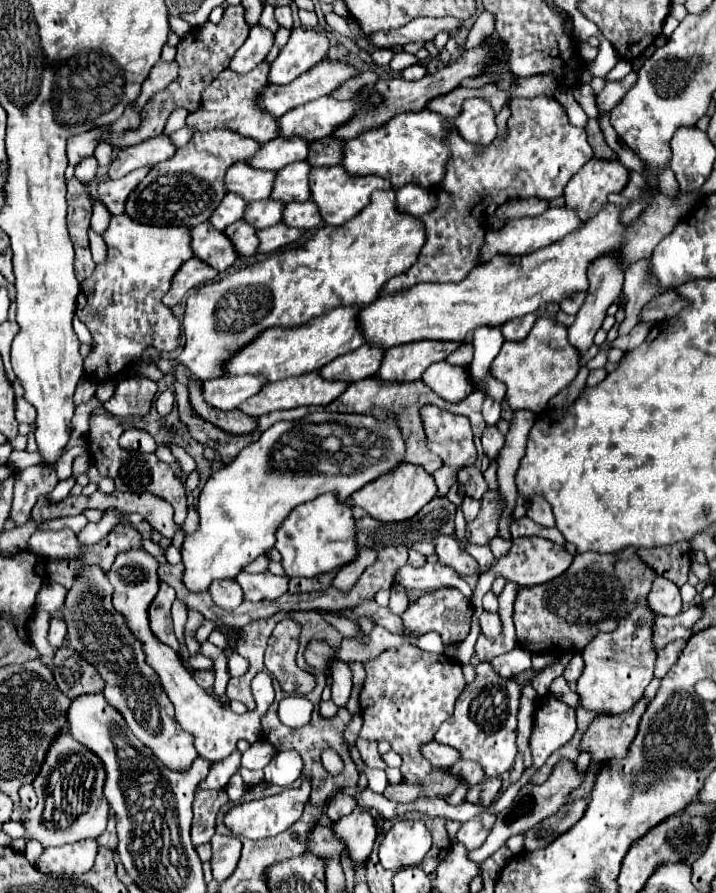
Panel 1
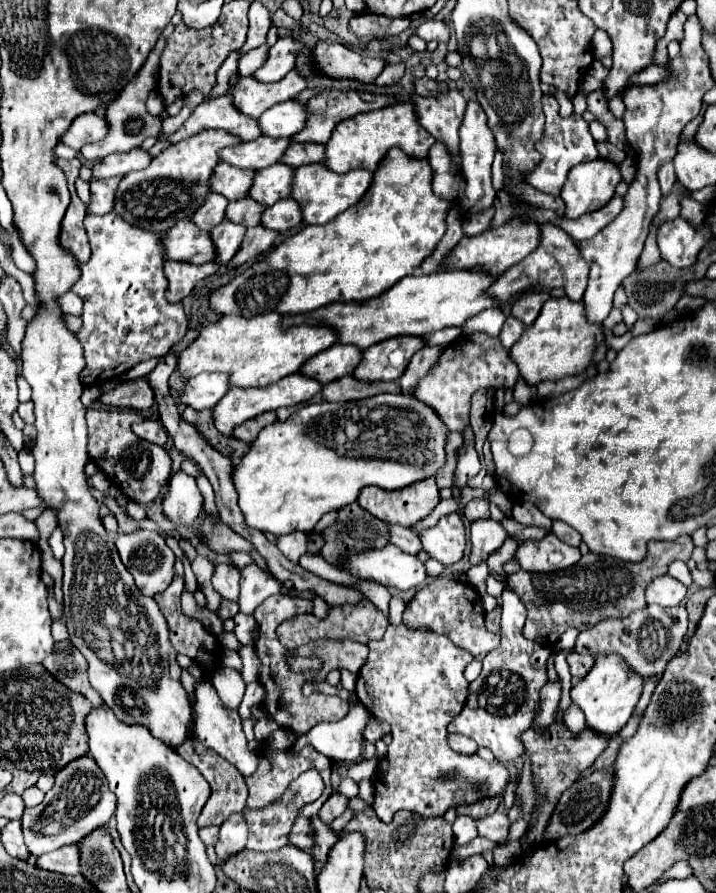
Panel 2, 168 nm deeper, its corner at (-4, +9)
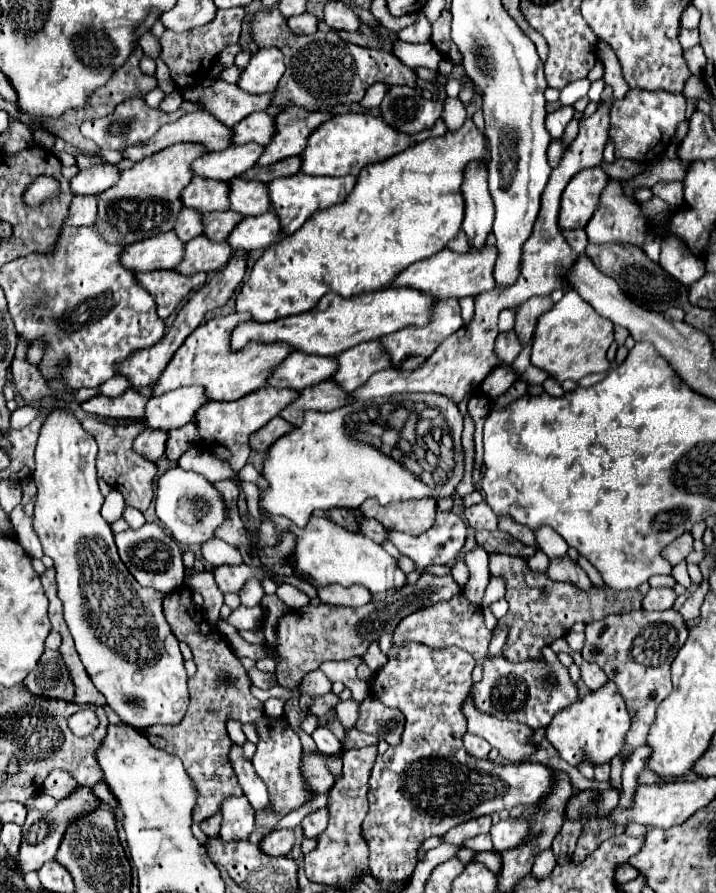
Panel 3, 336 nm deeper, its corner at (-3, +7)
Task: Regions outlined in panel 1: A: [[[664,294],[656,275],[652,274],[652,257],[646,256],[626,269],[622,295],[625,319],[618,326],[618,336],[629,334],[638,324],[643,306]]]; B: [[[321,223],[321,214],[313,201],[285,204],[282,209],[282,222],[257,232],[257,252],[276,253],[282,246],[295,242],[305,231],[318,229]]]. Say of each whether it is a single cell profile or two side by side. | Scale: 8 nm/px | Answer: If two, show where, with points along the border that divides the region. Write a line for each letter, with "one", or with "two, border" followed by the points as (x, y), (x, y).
A: one
B: two, border (282, 223), (293, 227), (304, 231)

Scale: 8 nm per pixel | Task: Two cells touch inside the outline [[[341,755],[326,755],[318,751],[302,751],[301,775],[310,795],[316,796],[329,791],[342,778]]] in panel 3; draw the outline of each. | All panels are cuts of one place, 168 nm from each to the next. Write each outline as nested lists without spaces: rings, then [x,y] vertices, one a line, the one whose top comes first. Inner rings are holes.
[[[302,751],[301,775],[310,795],[316,796],[334,786],[334,775],[326,763],[328,755],[318,751]]]
[[[338,754],[336,756],[330,755],[326,757],[326,763],[328,763],[328,769],[330,769],[330,772],[332,775],[334,775],[335,782],[338,781],[338,779],[342,778],[342,767],[343,767],[343,761],[341,759],[341,755]]]

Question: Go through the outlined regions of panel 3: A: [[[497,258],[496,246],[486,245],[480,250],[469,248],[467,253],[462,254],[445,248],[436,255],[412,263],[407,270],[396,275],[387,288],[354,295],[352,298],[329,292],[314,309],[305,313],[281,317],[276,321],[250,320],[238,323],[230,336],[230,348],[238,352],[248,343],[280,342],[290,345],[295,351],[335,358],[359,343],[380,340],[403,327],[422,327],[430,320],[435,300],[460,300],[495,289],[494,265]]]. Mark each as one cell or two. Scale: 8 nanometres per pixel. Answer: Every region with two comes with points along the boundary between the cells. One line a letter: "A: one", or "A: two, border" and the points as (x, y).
A: two, border (387, 288), (410, 287), (434, 300)

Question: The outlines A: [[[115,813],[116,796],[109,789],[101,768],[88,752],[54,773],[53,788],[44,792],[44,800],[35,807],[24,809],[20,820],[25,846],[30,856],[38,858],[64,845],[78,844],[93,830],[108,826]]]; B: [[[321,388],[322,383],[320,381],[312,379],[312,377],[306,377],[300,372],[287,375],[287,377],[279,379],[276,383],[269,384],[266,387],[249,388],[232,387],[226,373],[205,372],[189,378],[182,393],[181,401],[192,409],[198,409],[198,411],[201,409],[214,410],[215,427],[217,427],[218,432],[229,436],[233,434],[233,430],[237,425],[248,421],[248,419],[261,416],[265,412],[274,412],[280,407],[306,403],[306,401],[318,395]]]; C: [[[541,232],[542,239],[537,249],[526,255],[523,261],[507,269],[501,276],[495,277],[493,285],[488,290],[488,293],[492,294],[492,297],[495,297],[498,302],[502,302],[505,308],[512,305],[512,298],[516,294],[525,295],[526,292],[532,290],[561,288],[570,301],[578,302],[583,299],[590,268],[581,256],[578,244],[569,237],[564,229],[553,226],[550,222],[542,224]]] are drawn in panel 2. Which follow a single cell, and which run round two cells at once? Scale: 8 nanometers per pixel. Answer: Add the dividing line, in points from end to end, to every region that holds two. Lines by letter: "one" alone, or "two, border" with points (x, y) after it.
A: one
B: two, border (232, 387), (216, 403), (213, 407), (214, 409)
C: one

